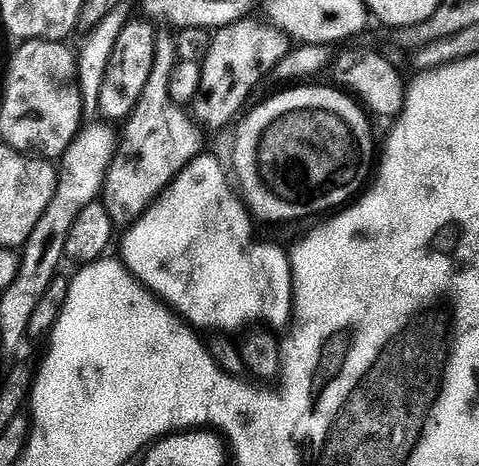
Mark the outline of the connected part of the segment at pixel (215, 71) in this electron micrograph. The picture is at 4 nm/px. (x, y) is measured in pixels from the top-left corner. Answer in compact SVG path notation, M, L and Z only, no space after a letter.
M245 22L228 23L226 27L216 28L211 49L200 64L201 80L191 104L191 115L202 128L210 127L213 133L228 128L229 119L236 120L242 114L241 106L245 98L261 83L261 71L272 72L287 54L284 31L278 31L272 25L259 27L255 23Z

